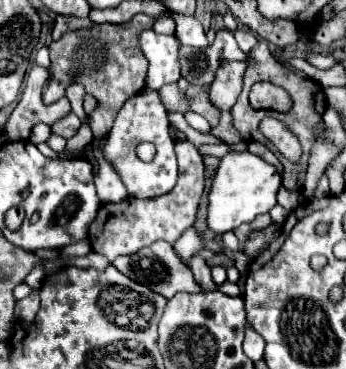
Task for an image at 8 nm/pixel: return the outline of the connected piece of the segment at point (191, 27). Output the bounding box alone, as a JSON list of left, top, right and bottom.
[169,12,209,48]

